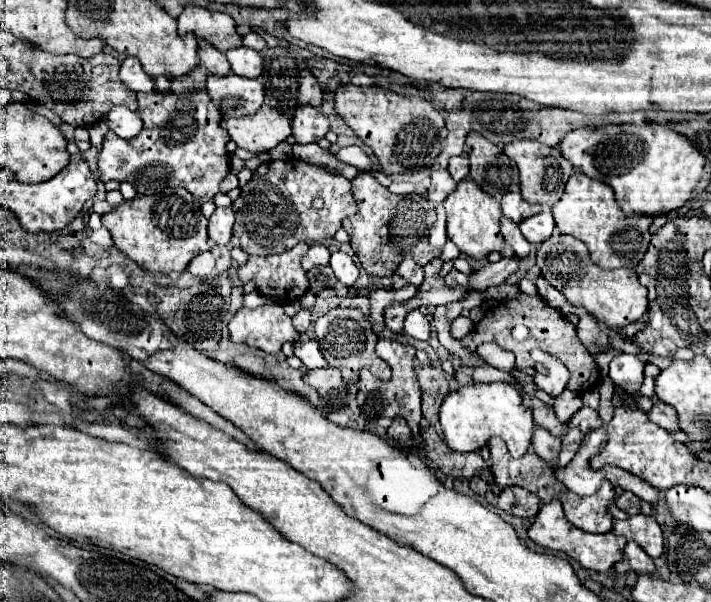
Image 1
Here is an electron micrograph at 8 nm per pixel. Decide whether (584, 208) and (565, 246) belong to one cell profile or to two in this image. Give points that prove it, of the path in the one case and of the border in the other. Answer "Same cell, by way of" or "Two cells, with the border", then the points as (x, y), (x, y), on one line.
Two cells, with the border (555, 231), (570, 235), (585, 243), (593, 263), (601, 267), (601, 269), (620, 269), (623, 267), (635, 269)

